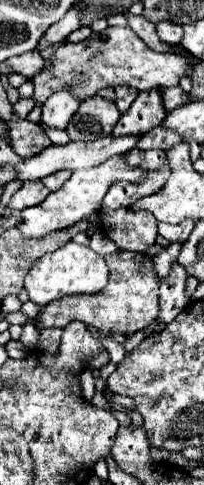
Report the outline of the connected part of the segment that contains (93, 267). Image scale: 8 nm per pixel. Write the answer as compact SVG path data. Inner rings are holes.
M68 243L60 249L56 249L54 253L48 253L42 259L38 259L24 279L24 289L28 291L30 301L36 305L48 305L50 301L62 299L66 295L94 295L94 293L102 291L108 281L108 267L104 263L104 269L102 269L102 259L98 261L98 255L90 257L90 253L94 253L90 247L82 247L78 243ZM64 251L72 251L72 257L70 259L62 257ZM74 251L78 257L74 257Z

